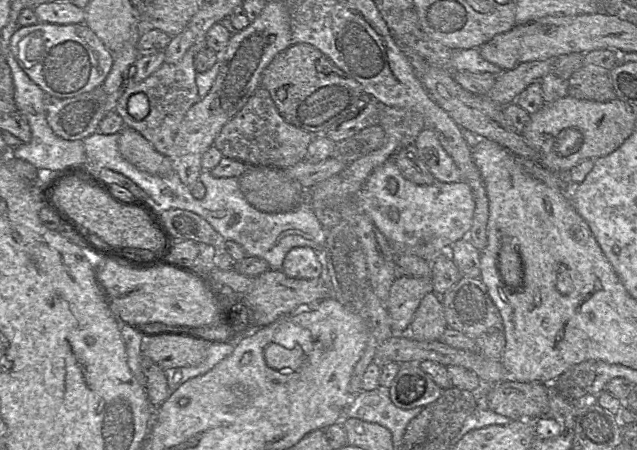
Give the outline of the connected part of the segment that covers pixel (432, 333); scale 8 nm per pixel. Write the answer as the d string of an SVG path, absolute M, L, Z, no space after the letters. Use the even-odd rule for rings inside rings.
M427 293L414 313L408 334L417 341L439 341L446 328L441 296Z

